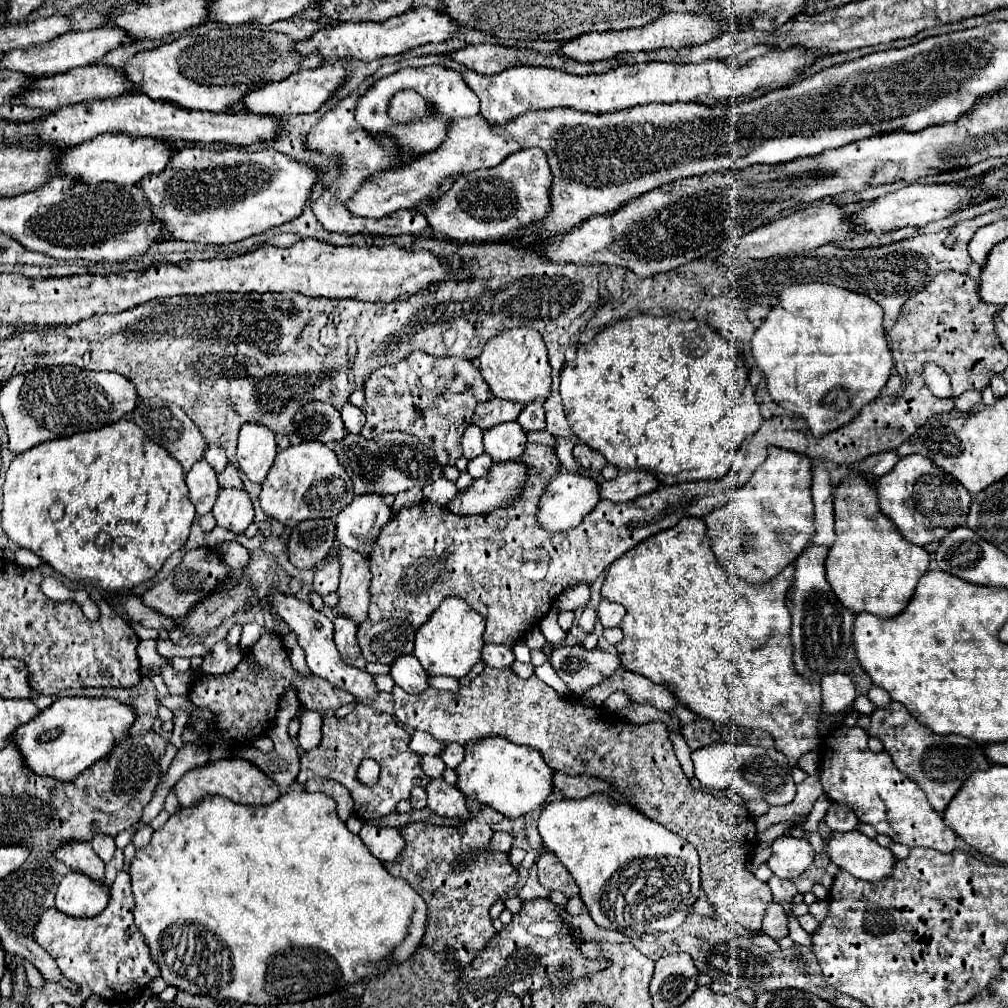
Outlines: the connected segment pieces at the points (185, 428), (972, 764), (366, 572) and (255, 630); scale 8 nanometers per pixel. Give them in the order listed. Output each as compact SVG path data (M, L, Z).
M140 399L136 411L132 413L132 419L136 425L140 425L144 429L144 433L158 443L160 447L164 447L176 461L180 461L184 473L188 473L192 469L192 465L196 461L200 461L204 457L204 449L208 447L200 429L194 425L194 421L188 419L188 415L174 403L168 401L160 401L160 399Z
M890 703L884 709L874 709L870 721L872 725L868 729L868 735L882 741L884 751L892 757L896 769L926 793L930 805L938 813L946 809L970 773L986 771L990 767L984 749L976 741L960 735L936 735L928 727L920 725L900 703Z
M340 547L340 563L342 577L338 587L338 603L332 607L336 615L344 615L352 619L356 625L368 619L368 603L370 603L370 567L368 557L356 553L348 547Z
M248 623L248 625L244 625L242 627L242 637L240 637L240 647L252 647L252 645L256 645L254 641L258 641L258 637L262 637L264 635L264 627L262 625L258 625L258 623Z

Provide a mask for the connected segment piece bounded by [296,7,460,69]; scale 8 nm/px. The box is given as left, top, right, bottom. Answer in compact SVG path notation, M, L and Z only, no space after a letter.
M428 7L420 9L410 9L404 15L392 17L384 23L340 23L340 25L330 25L322 27L318 33L314 33L308 39L302 39L296 43L296 51L300 53L300 69L316 69L324 63L334 63L334 61L348 61L348 59L358 59L358 61L374 61L380 57L394 57L400 53L406 53L408 49L414 49L418 45L426 43L442 43L450 39L460 27L444 13L432 11Z

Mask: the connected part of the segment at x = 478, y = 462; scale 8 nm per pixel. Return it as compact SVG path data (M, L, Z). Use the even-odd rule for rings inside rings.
M482 453L480 457L468 461L468 469L466 471L474 479L480 479L480 477L486 477L486 473L490 471L490 467L492 467L492 457L488 457L488 453Z

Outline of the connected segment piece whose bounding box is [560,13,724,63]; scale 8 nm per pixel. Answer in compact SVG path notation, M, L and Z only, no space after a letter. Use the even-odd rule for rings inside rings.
M664 13L664 17L658 17L656 21L650 21L648 25L636 27L636 29L622 29L622 31L604 31L604 33L588 33L584 37L576 37L568 43L564 43L562 47L562 55L572 57L576 61L604 61L604 59L612 59L618 53L624 51L654 51L654 49L662 49L662 47L672 47L672 49L680 49L686 45L700 45L704 41L710 41L712 37L718 37L724 29L720 29L720 25L716 25L716 21L712 21L706 15L696 15L696 13Z

